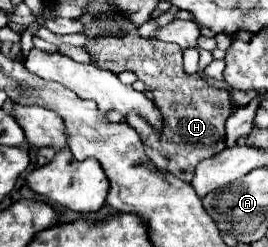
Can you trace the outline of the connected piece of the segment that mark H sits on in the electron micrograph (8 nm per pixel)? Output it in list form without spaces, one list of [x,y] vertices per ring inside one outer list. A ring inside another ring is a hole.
[[[130,22],[130,30],[120,34],[88,34],[90,30],[84,30],[84,34],[90,38],[90,42],[84,46],[92,60],[114,60],[108,62],[110,72],[122,72],[132,70],[138,74],[142,82],[148,82],[154,94],[154,104],[158,110],[162,110],[164,126],[162,130],[154,130],[144,118],[128,116],[126,122],[142,136],[142,142],[146,146],[146,154],[152,162],[160,164],[158,158],[168,158],[168,170],[178,176],[184,182],[190,182],[194,176],[194,168],[200,160],[210,158],[224,150],[224,122],[232,114],[230,106],[230,94],[226,90],[214,88],[206,84],[200,76],[188,76],[182,70],[182,48],[160,42],[156,38],[142,38],[138,34],[138,28]],[[126,60],[126,68],[122,68],[122,62]],[[176,104],[176,106],[174,106]]]

